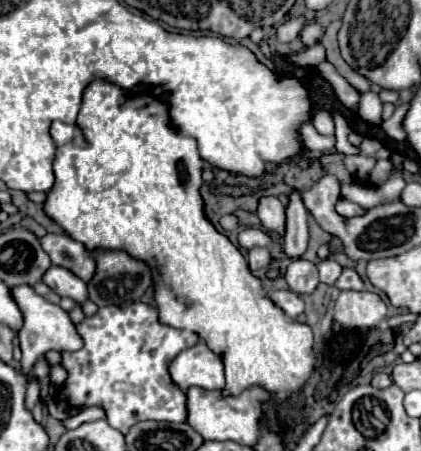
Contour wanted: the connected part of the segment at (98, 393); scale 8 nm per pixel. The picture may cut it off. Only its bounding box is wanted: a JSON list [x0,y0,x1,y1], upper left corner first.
[58,303,200,433]

